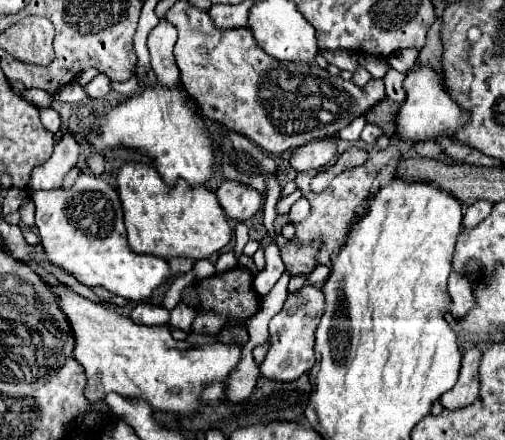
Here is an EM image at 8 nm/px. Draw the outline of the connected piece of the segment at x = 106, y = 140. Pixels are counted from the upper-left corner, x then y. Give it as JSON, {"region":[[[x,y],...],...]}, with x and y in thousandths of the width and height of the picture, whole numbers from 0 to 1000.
{"region":[[[287,202],[279,216],[251,225],[212,257],[208,280],[192,293],[192,302],[200,307],[200,325],[208,334],[244,330],[299,352],[307,361],[303,380],[327,411],[335,411],[335,420],[343,420],[350,402],[366,407],[370,416],[406,420],[418,402],[422,339],[414,307],[394,275],[386,243],[370,243],[366,220],[347,202]]]}

